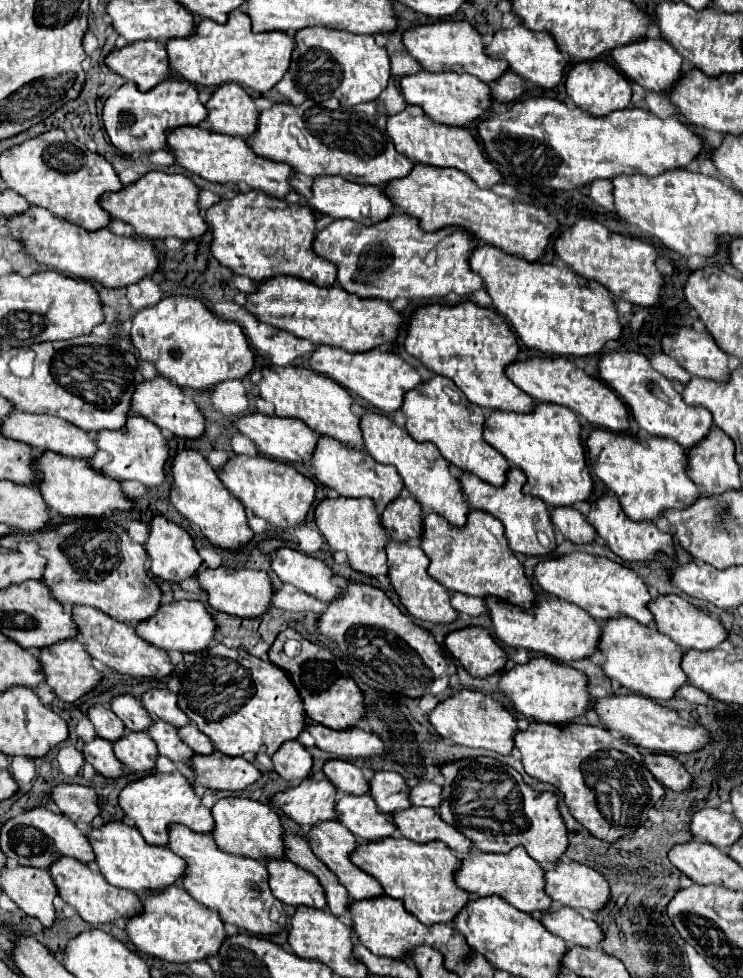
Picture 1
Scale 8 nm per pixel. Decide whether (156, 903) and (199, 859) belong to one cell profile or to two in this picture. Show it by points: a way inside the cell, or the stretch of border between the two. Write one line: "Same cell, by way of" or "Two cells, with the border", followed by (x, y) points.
Two cells, with the border (180, 884), (197, 902), (199, 902), (199, 904), (203, 904), (203, 906), (206, 906), (207, 908), (219, 912), (221, 920), (224, 923)

